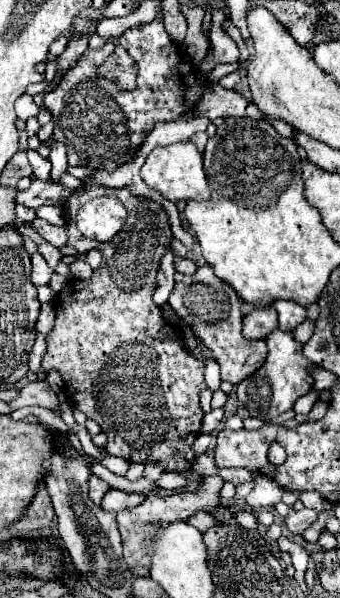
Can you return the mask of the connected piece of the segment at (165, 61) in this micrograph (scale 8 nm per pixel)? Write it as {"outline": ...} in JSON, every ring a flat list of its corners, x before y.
{"outline":[[161,19,127,29,121,35,121,45,125,45,139,67,137,87,133,91,121,91,115,81,97,75,97,69,105,63,105,47,101,47,87,49,75,67,63,75,61,83,43,95,45,107,51,111,55,123,51,139,67,147,69,165,115,171,133,159,143,133,149,133,157,121,173,121,193,109,205,91,205,87,199,87,191,65,183,63]]}

